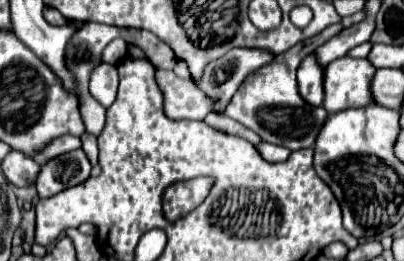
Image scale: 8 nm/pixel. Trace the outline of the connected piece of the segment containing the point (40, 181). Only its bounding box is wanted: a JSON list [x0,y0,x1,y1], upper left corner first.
[35,148,91,198]

